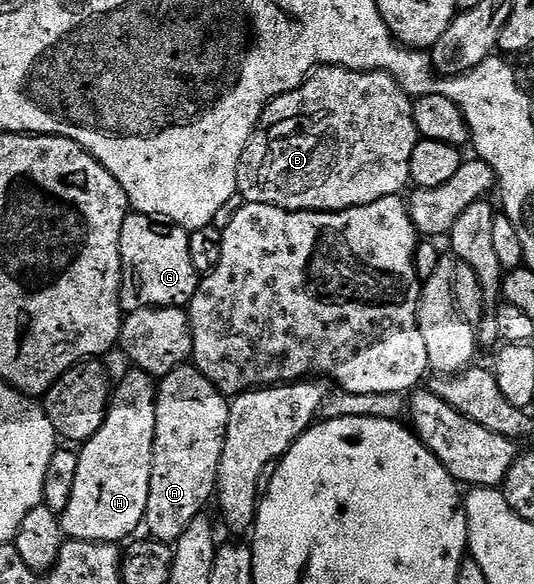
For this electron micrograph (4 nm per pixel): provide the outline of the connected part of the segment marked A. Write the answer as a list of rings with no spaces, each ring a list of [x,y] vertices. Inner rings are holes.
[[[193,366],[161,377],[157,390],[156,438],[144,528],[153,539],[173,546],[188,530],[188,522],[207,511],[206,503],[215,495],[230,405],[217,386]]]

